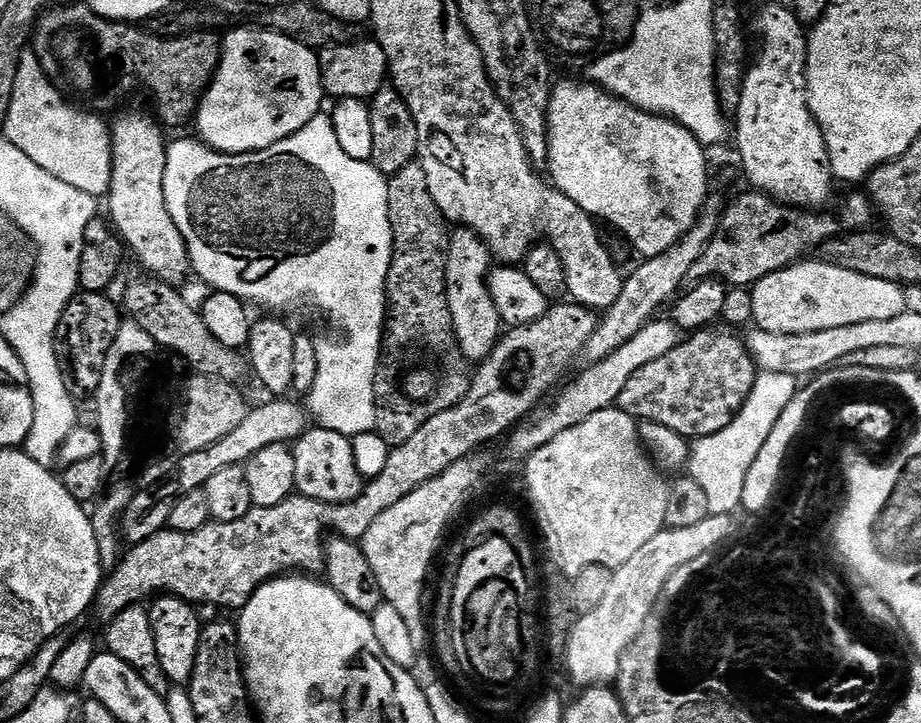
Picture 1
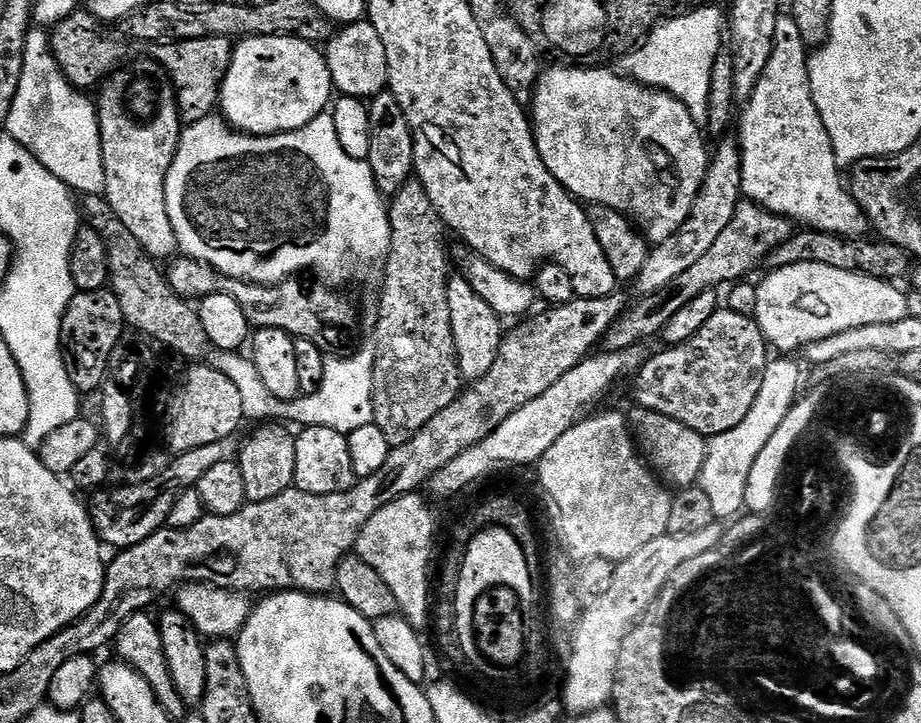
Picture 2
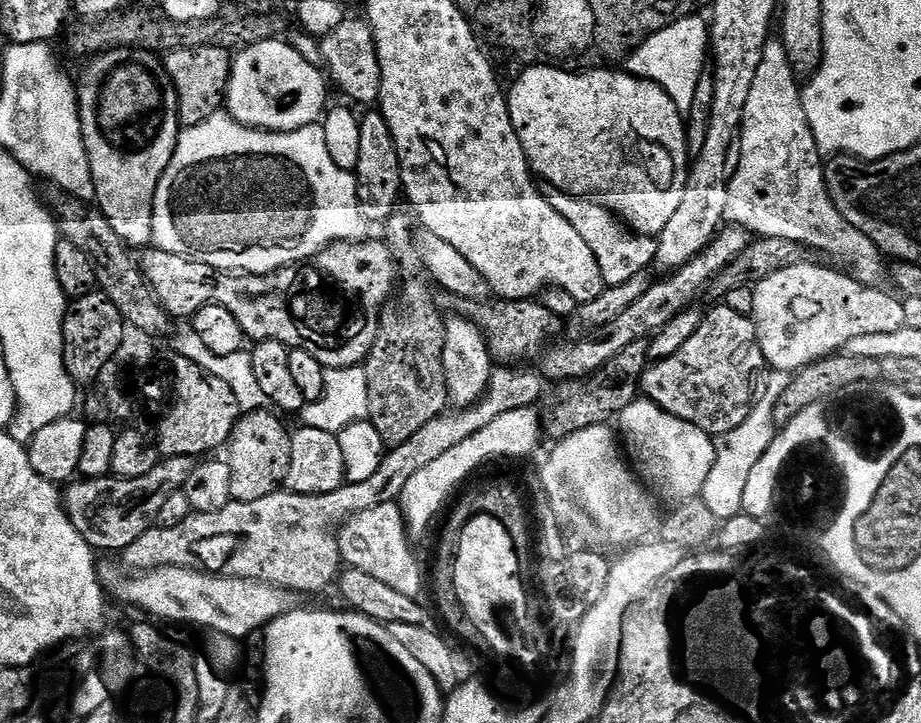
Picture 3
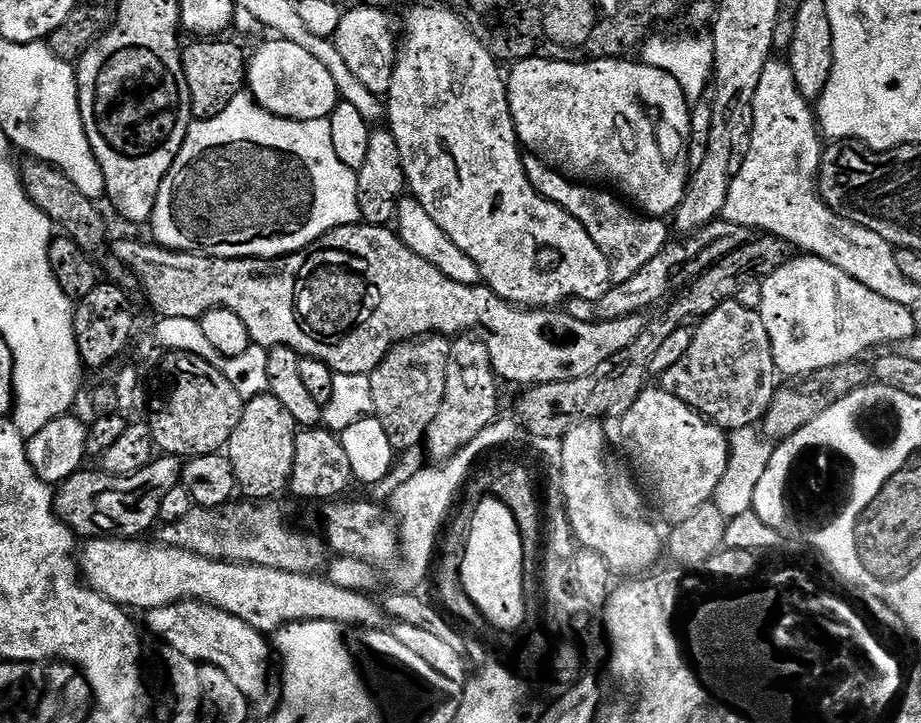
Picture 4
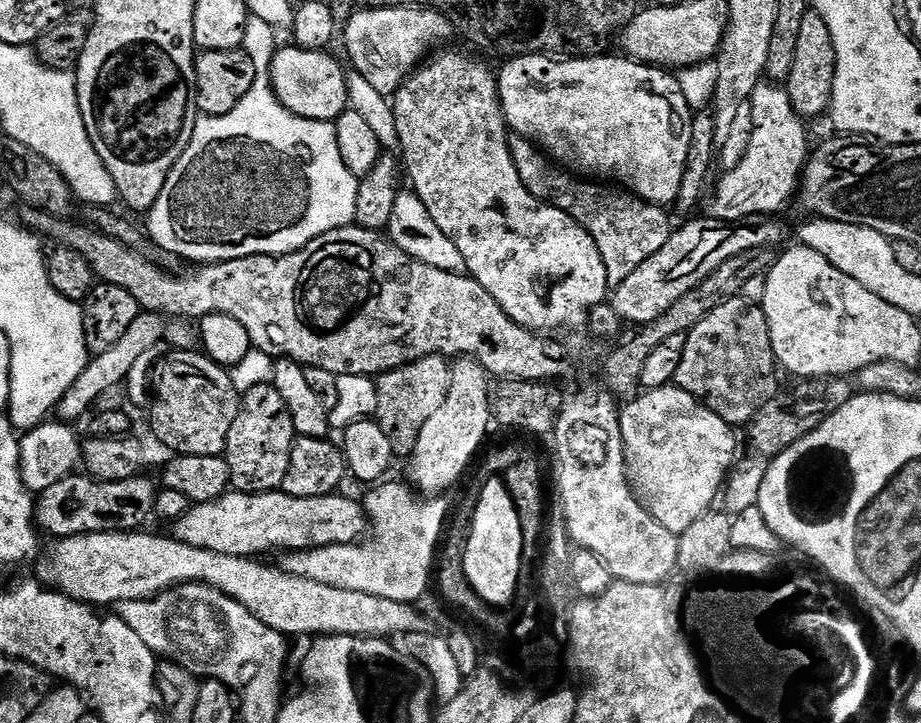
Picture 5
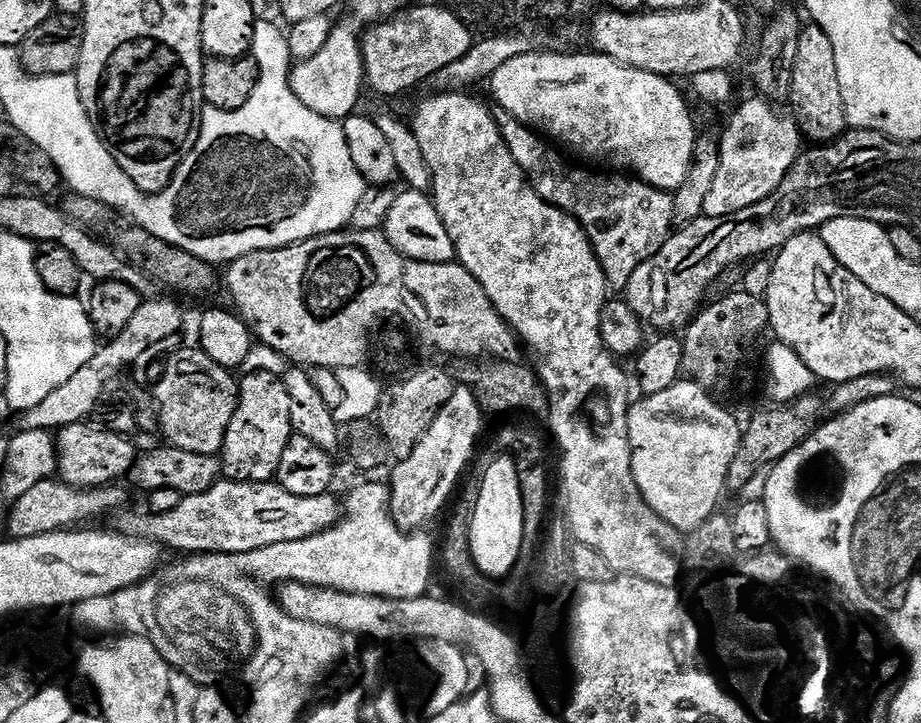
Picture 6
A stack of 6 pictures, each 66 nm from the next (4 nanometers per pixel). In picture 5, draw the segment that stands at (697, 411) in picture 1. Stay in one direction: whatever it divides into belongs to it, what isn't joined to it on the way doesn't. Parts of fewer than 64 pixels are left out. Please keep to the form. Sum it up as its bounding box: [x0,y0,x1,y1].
[673,296,779,428]

